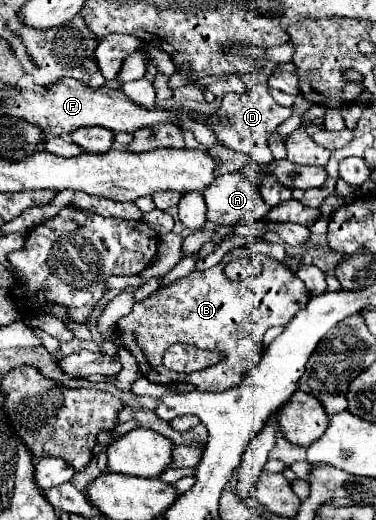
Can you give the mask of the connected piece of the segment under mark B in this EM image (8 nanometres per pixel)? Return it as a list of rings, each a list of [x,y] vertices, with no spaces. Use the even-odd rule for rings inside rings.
[[[247,247],[235,248],[227,252],[213,268],[201,272],[197,270],[153,292],[145,300],[137,302],[133,310],[119,320],[119,346],[131,352],[145,378],[157,384],[191,382],[197,386],[197,390],[227,390],[229,386],[241,382],[241,374],[251,370],[261,360],[265,330],[277,324],[287,324],[301,308],[307,306],[311,294],[307,292],[305,284],[293,270],[287,268],[285,262],[273,258],[261,256],[263,272],[257,278],[249,278],[241,284],[229,282],[223,274],[223,266],[231,260],[247,256],[251,256]],[[175,342],[191,344],[203,350],[215,350],[221,352],[223,358],[215,366],[199,372],[171,372],[161,360],[163,352]]]

